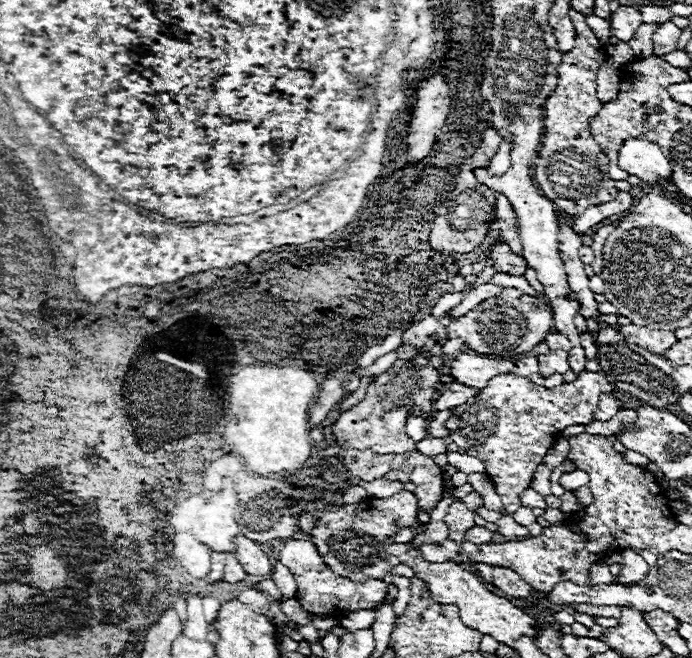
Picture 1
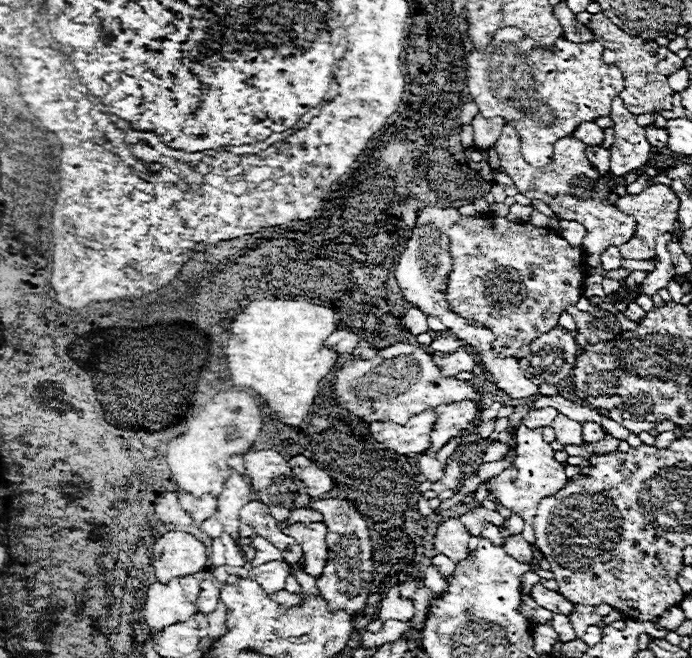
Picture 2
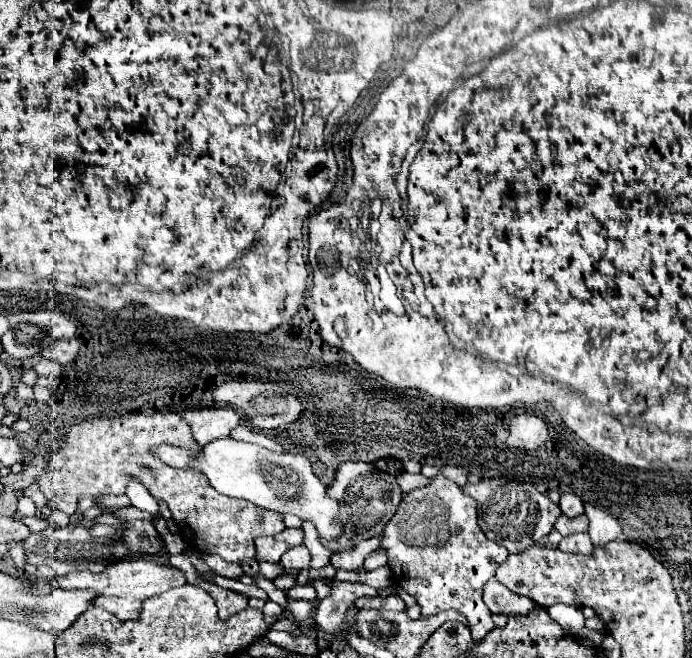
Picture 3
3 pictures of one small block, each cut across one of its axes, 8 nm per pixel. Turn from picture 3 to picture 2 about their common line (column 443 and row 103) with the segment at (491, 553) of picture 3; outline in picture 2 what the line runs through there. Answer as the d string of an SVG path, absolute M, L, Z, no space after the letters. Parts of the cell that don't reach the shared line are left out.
M500 28L492 44L484 50L470 50L468 62L468 90L480 112L486 118L500 116L510 126L514 126L522 140L522 156L532 166L540 168L552 162L552 146L556 140L570 136L580 122L594 122L598 116L610 114L612 100L624 90L622 72L614 64L602 62L602 46L600 42L568 42L560 40L556 50L542 50L534 44L530 36L526 36L520 28Z

